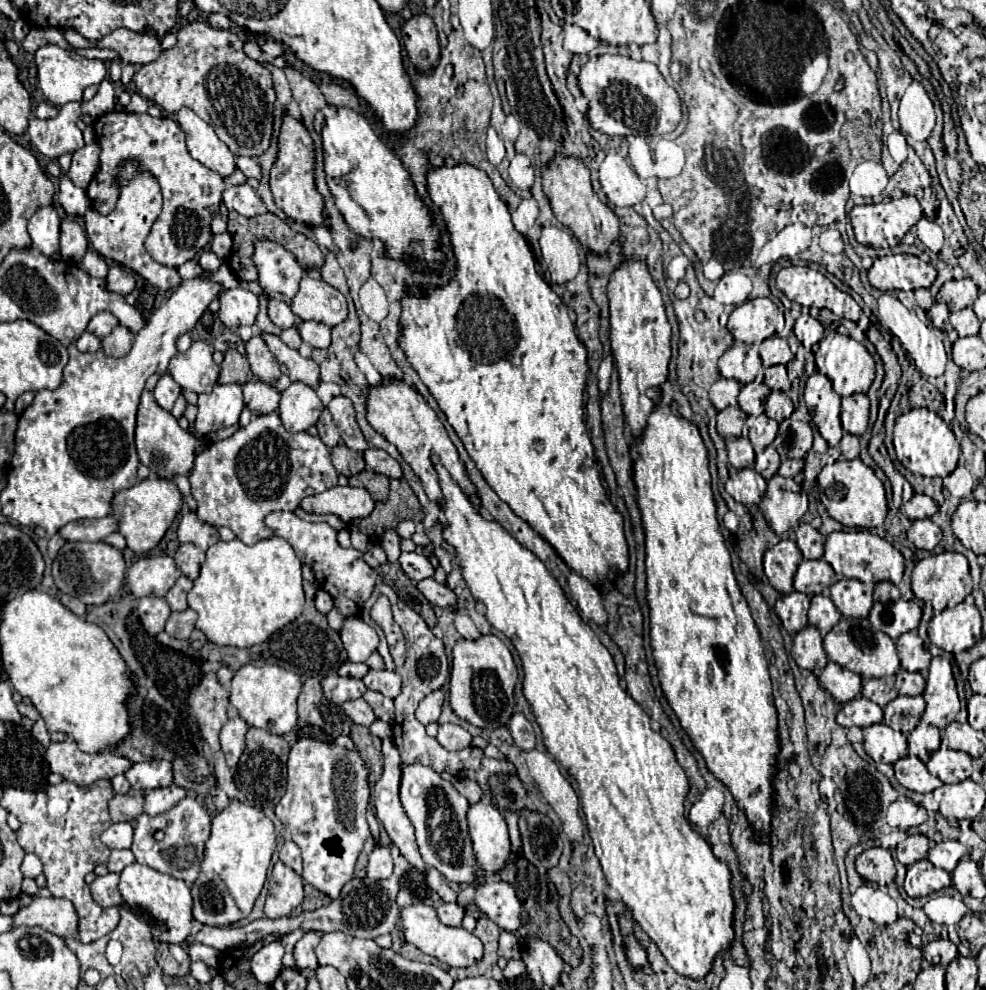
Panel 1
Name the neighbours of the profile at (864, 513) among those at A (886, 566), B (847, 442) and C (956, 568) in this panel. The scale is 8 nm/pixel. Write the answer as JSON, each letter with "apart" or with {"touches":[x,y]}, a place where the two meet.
{"A":{"touches":[864,528]},"B":{"touches":[849,459]},"C":"apart"}

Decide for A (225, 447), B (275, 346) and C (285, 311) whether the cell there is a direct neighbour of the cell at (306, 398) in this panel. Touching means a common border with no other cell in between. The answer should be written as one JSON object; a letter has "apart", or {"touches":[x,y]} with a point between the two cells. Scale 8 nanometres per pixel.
{"A":{"touches":[287,429]},"B":{"touches":[305,383]},"C":"apart"}

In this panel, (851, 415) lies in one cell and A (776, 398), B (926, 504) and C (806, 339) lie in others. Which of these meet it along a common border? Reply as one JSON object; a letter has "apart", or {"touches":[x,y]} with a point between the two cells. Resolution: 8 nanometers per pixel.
{"A":"apart","B":"apart","C":"apart"}

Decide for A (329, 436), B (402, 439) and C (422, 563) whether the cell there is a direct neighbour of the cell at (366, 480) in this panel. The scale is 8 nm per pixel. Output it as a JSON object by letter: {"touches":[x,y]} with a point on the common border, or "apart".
{"A":"apart","B":"apart","C":"apart"}

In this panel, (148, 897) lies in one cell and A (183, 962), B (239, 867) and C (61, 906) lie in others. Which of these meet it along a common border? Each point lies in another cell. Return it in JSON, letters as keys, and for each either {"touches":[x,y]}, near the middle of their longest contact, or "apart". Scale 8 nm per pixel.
{"A":{"touches":[173,942]},"B":{"touches":[192,902]},"C":"apart"}

